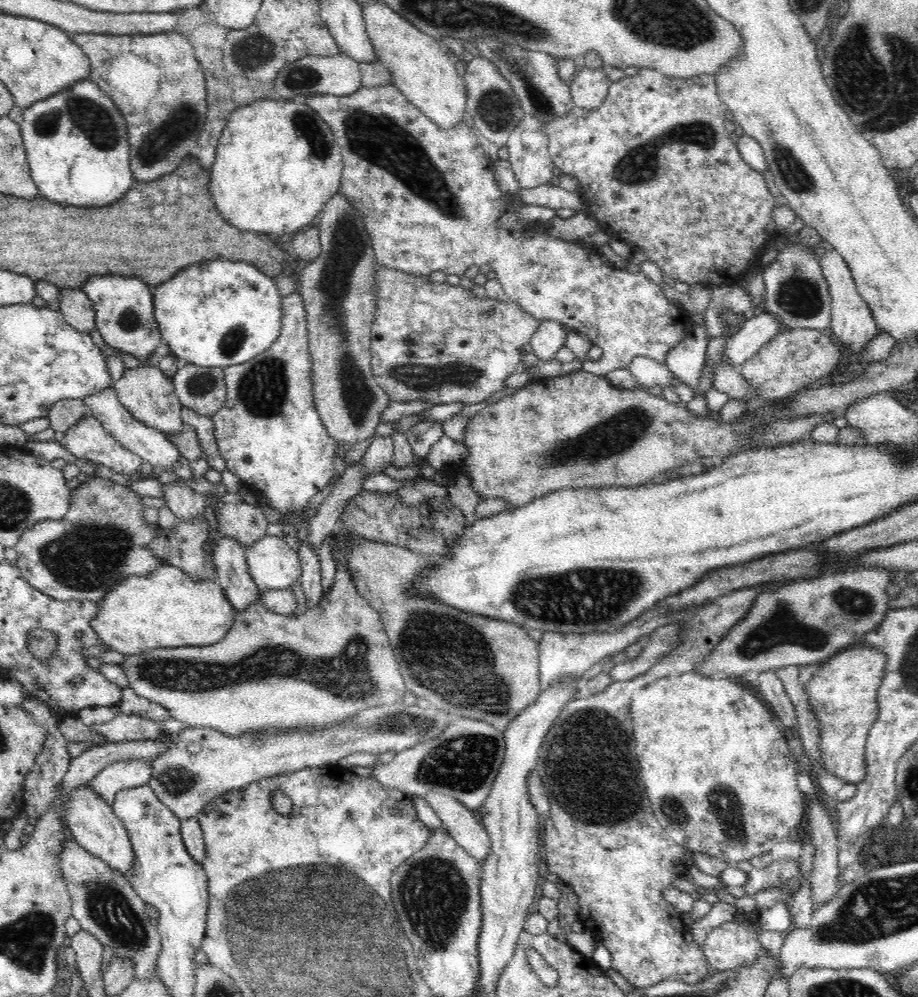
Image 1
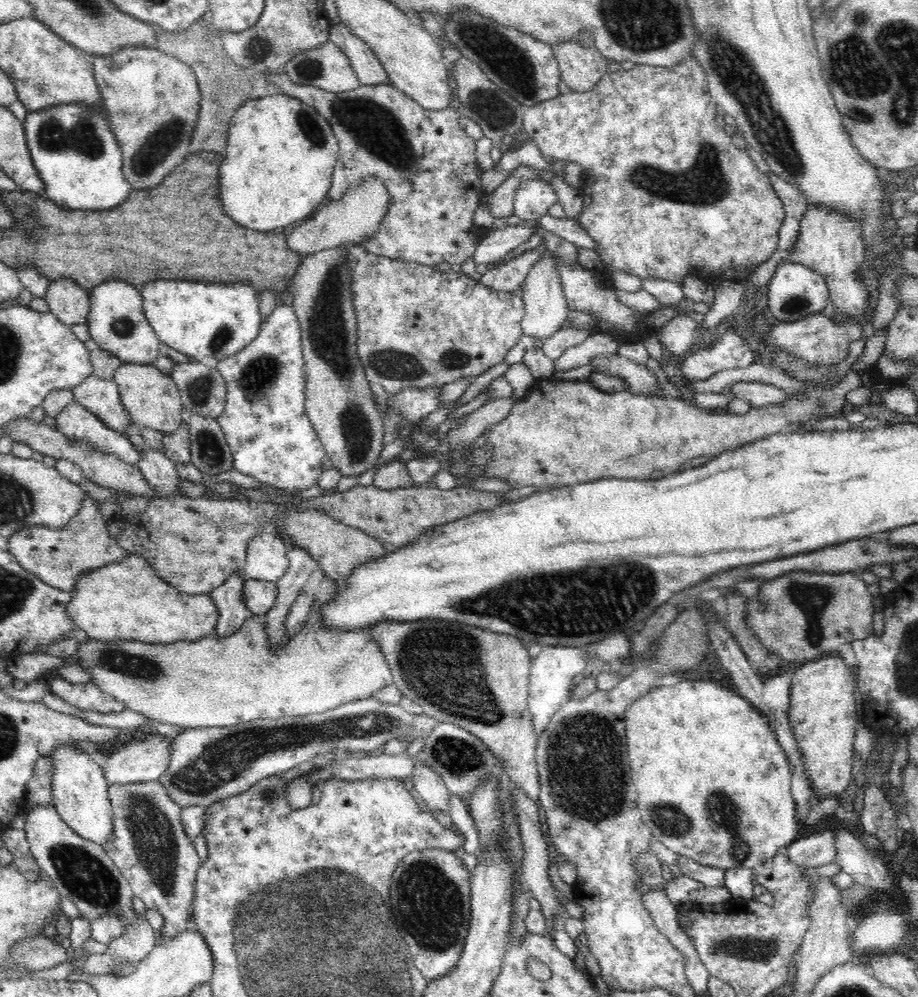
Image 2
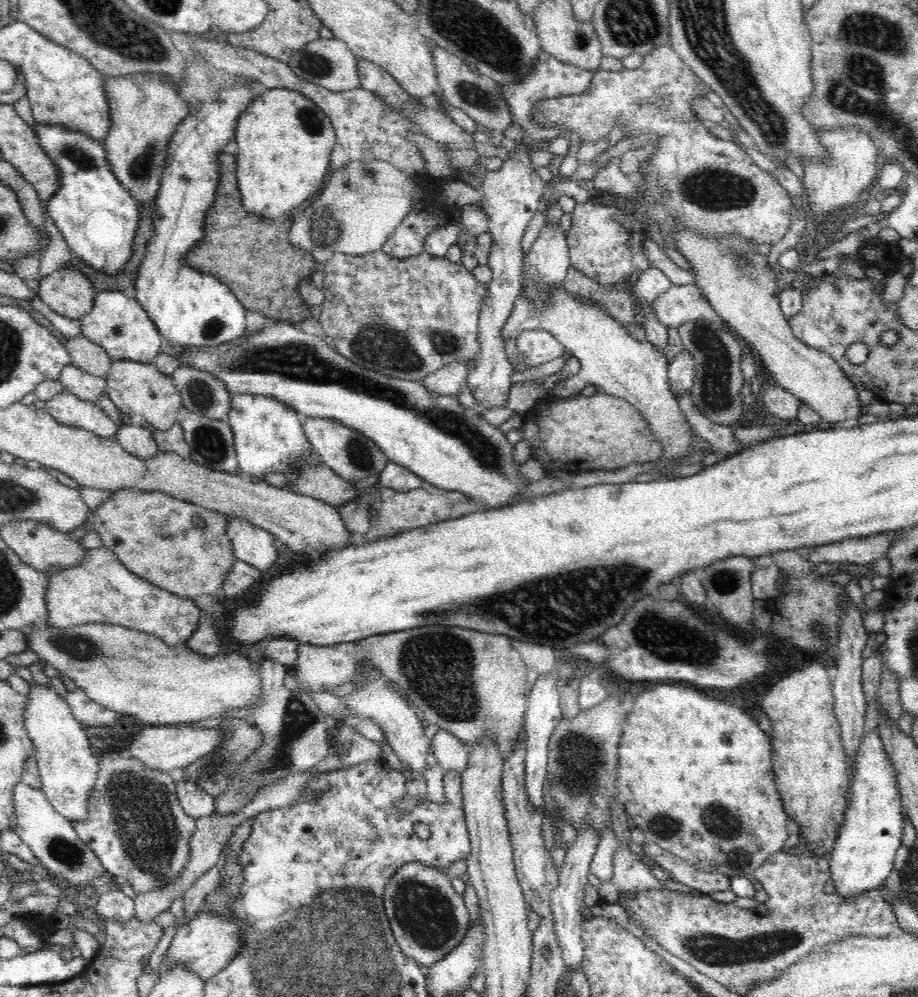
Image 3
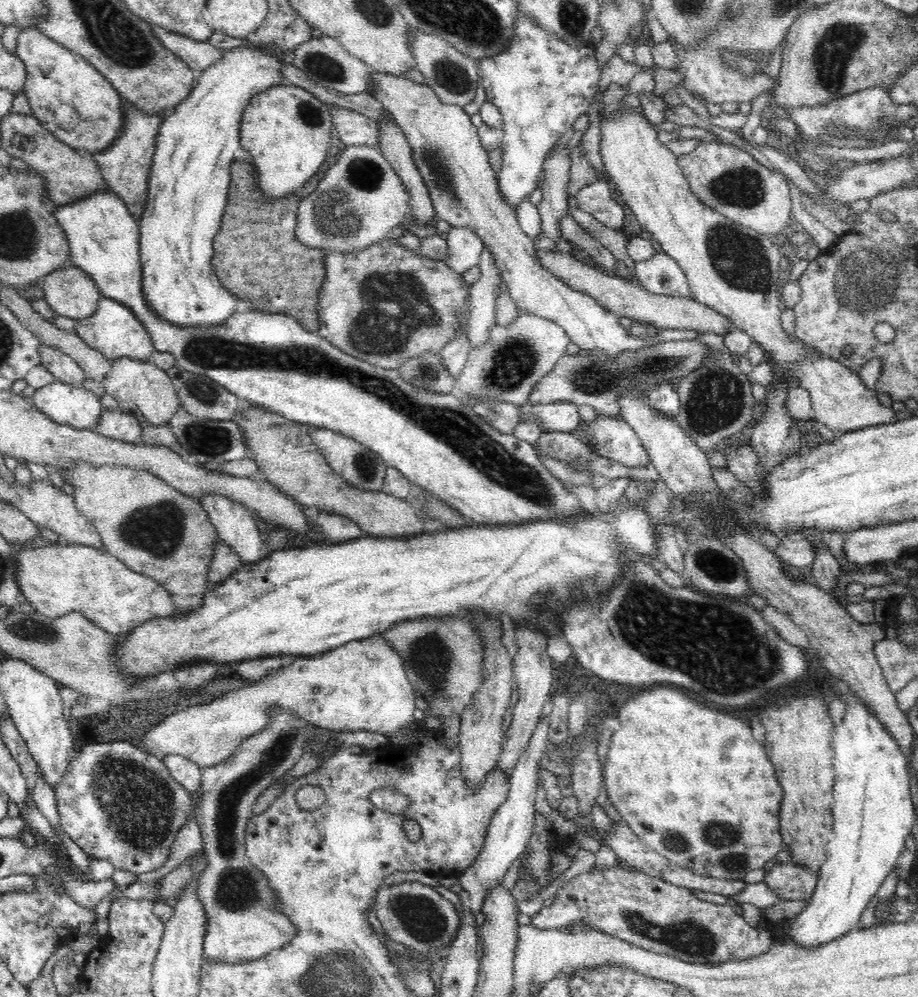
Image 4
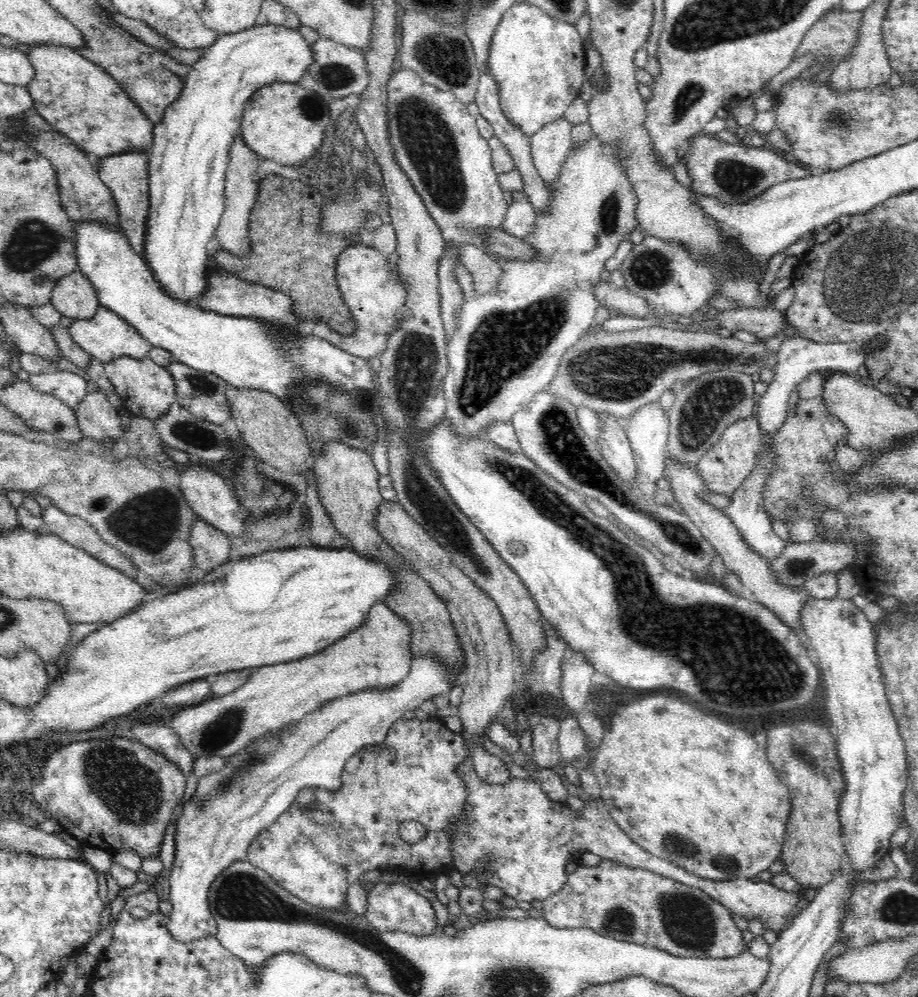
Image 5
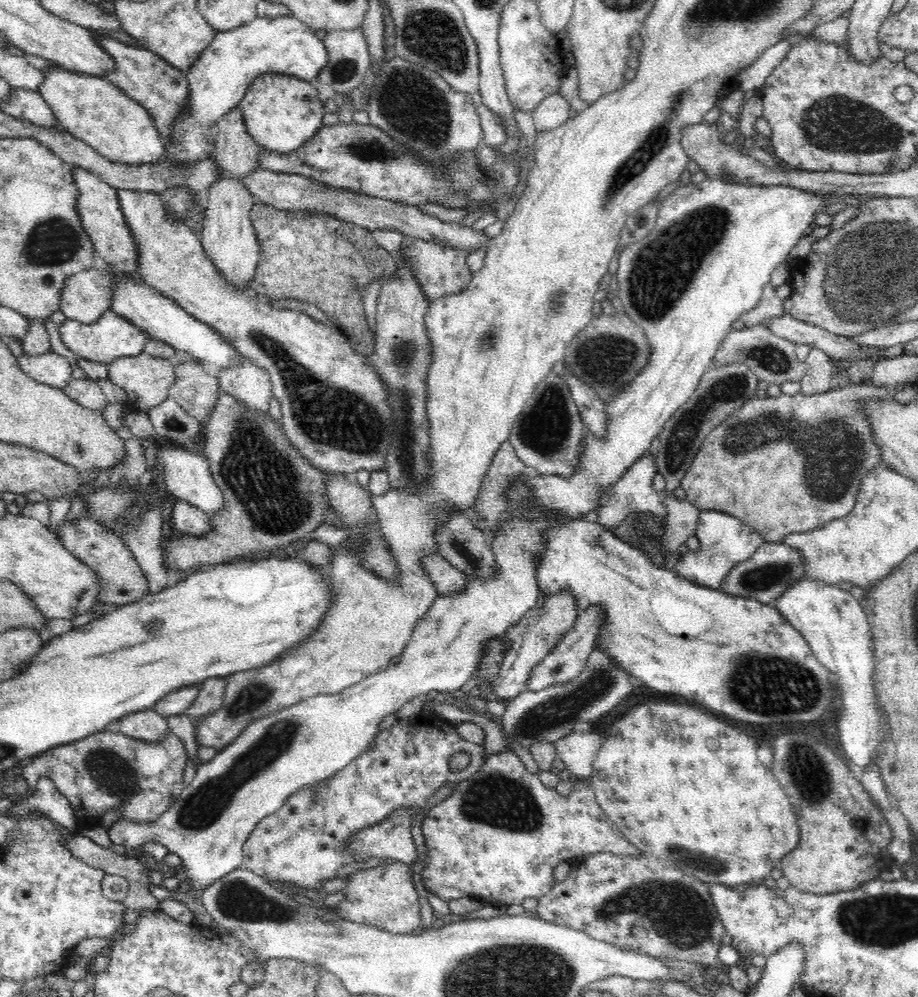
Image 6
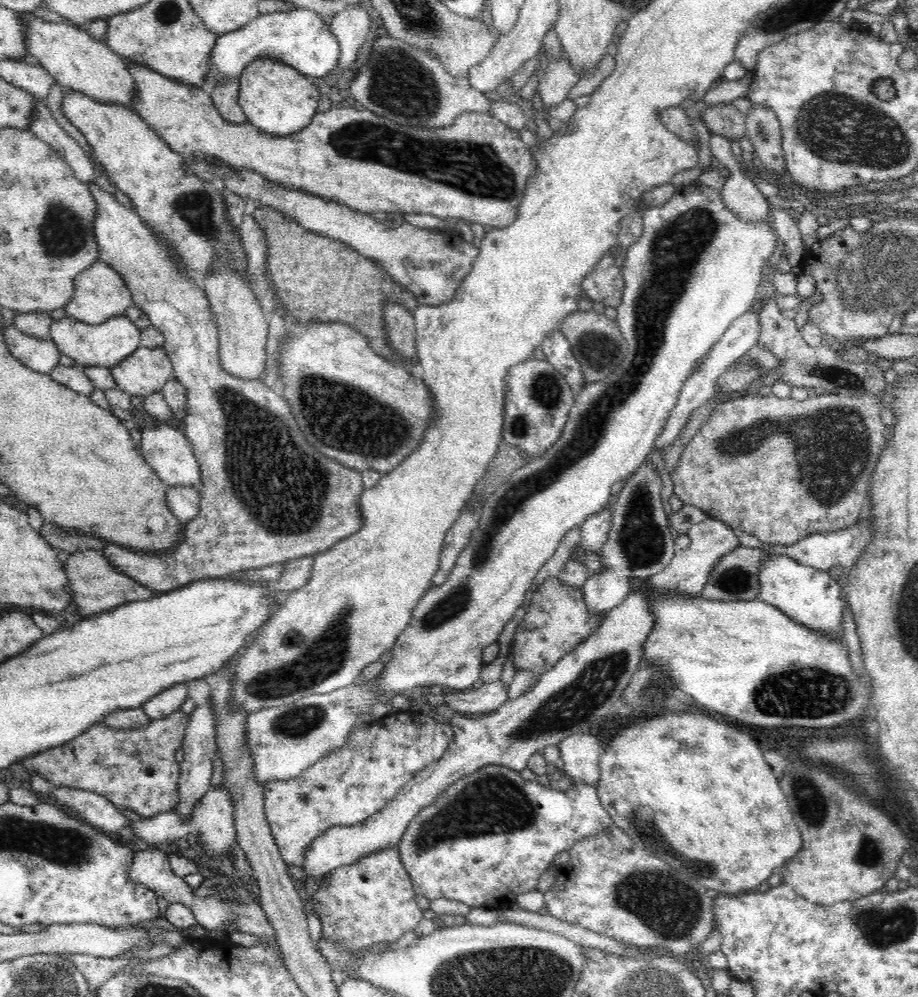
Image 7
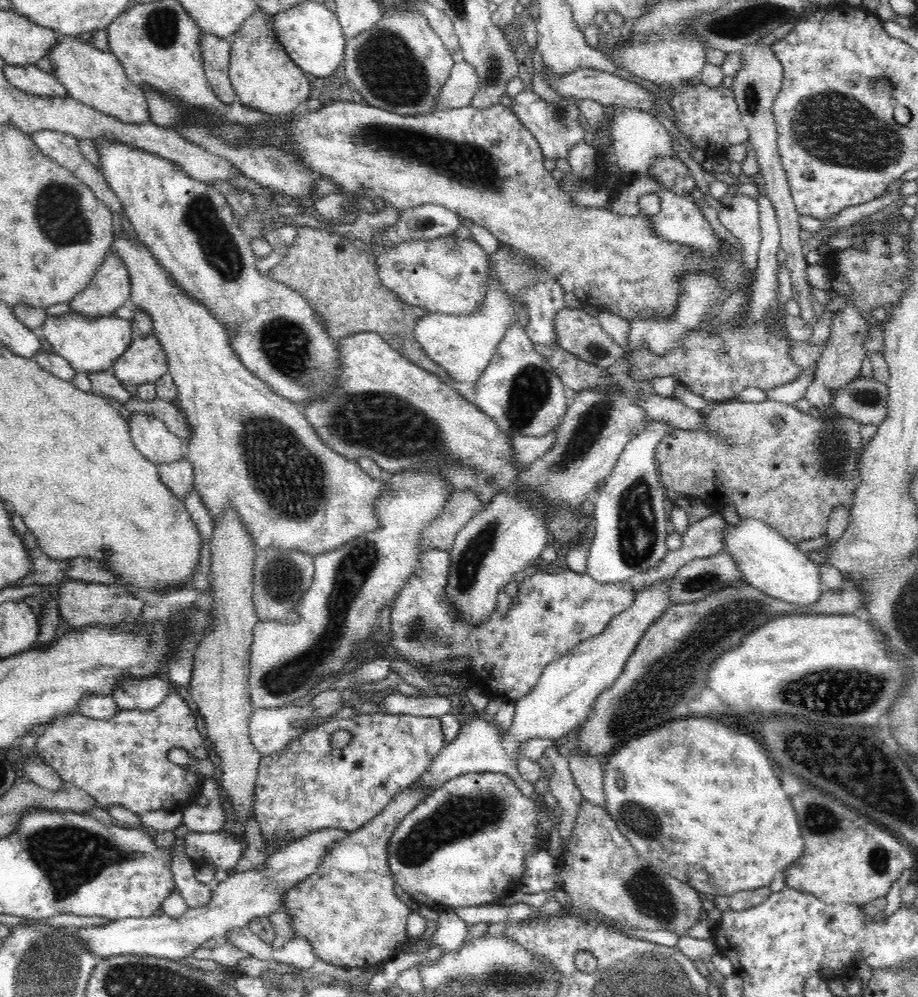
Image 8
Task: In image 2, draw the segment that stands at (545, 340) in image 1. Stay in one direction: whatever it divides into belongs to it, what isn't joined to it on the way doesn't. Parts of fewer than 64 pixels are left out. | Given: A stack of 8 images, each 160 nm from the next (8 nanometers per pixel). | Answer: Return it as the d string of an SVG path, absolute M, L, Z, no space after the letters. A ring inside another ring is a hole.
M549 252L538 260L532 270L526 274L524 284L521 286L522 301L524 301L524 318L522 318L521 329L524 334L532 338L540 338L542 342L550 336L554 336L556 331L562 328L562 324L568 318L568 303L560 284L560 275L555 268L556 257Z

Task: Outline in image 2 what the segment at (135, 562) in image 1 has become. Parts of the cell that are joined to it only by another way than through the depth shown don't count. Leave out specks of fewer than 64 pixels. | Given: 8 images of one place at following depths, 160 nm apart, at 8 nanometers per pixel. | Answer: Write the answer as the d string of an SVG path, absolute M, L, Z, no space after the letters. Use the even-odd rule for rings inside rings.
M84 495L80 510L70 519L66 526L59 529L45 526L28 526L20 529L12 534L12 537L8 538L8 550L16 557L16 560L24 567L24 570L35 574L46 585L74 594L77 586L76 582L80 580L80 576L84 576L86 572L92 572L92 570L112 564L112 562L118 562L118 560L122 560L122 558L126 558L129 555L128 551L116 541L116 537L112 538L108 534L106 526L113 520L105 520L102 517L100 504L102 502L98 503L90 496Z

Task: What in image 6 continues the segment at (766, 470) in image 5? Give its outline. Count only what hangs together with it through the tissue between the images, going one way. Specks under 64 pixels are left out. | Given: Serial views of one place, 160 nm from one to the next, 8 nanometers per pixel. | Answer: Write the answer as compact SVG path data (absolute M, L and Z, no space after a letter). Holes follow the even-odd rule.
M708 509L699 511L695 536L699 540L701 550L698 552L687 549L681 551L673 570L678 575L713 590L719 590L722 580L728 576L728 572L732 568L738 566L740 562L750 560L754 556L754 552L767 543L764 541L764 537L748 523L744 523L724 511Z

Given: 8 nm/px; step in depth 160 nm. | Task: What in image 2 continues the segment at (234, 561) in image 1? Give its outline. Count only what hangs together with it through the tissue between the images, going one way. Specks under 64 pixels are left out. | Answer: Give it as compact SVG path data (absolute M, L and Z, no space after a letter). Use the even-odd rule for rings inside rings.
M243 572L232 573L223 586L210 592L219 613L219 622L212 632L215 636L232 636L247 620L249 610L244 601L244 586Z

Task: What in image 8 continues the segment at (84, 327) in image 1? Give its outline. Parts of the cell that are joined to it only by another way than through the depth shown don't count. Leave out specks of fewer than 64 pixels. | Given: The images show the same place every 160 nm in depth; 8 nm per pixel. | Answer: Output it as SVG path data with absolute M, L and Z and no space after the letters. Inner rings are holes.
M109 253L88 286L69 305L71 310L88 318L100 318L115 315L128 298L131 298L131 280L127 266L118 255Z

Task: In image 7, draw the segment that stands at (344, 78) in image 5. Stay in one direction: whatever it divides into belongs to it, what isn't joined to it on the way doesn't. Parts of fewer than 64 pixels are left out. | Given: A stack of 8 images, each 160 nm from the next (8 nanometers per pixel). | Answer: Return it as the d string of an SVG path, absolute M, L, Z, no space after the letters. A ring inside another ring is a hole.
M360 4L348 6L340 14L336 14L329 27L330 32L337 38L340 54L334 71L339 74L352 74L352 66L358 60L360 48L364 46L370 32L370 17Z

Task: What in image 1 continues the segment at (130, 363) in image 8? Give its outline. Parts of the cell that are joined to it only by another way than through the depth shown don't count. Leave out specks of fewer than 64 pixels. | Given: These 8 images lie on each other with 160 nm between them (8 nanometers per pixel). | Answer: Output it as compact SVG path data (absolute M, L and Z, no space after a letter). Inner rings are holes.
M148 364L135 369L127 369L124 376L113 384L117 397L125 409L144 426L163 433L178 432L185 423L181 418L183 404L173 388L173 378L170 378L159 366Z

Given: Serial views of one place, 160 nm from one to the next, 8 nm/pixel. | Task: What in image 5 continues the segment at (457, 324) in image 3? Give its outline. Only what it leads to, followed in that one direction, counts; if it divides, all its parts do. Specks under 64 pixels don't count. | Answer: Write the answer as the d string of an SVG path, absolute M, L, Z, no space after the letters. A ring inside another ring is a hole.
M354 245L346 248L336 259L335 277L341 297L355 322L355 331L351 335L341 335L326 322L312 320L314 324L312 335L366 360L377 355L380 357L388 346L390 332L400 324L404 302L408 296L408 287L400 279L395 261L392 267L390 261L391 258L382 255L372 246Z

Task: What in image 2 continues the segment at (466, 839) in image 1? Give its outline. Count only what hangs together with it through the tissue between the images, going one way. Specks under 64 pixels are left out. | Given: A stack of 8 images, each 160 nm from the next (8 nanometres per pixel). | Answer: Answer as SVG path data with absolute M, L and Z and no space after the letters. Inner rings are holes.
M416 762L414 766L414 774L412 774L413 786L426 802L430 811L441 810L444 814L448 814L448 800L450 800L450 791L446 788L441 776L428 768L421 762Z

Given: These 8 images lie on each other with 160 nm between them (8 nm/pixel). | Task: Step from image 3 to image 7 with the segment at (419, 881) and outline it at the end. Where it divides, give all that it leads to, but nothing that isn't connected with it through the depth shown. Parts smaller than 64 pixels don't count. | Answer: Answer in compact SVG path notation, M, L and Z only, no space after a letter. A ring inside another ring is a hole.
M396 846L338 868L324 876L323 885L311 906L322 921L324 937L338 943L340 949L348 953L400 940L406 932L414 931L423 918L423 911L416 903L412 877L406 871Z

